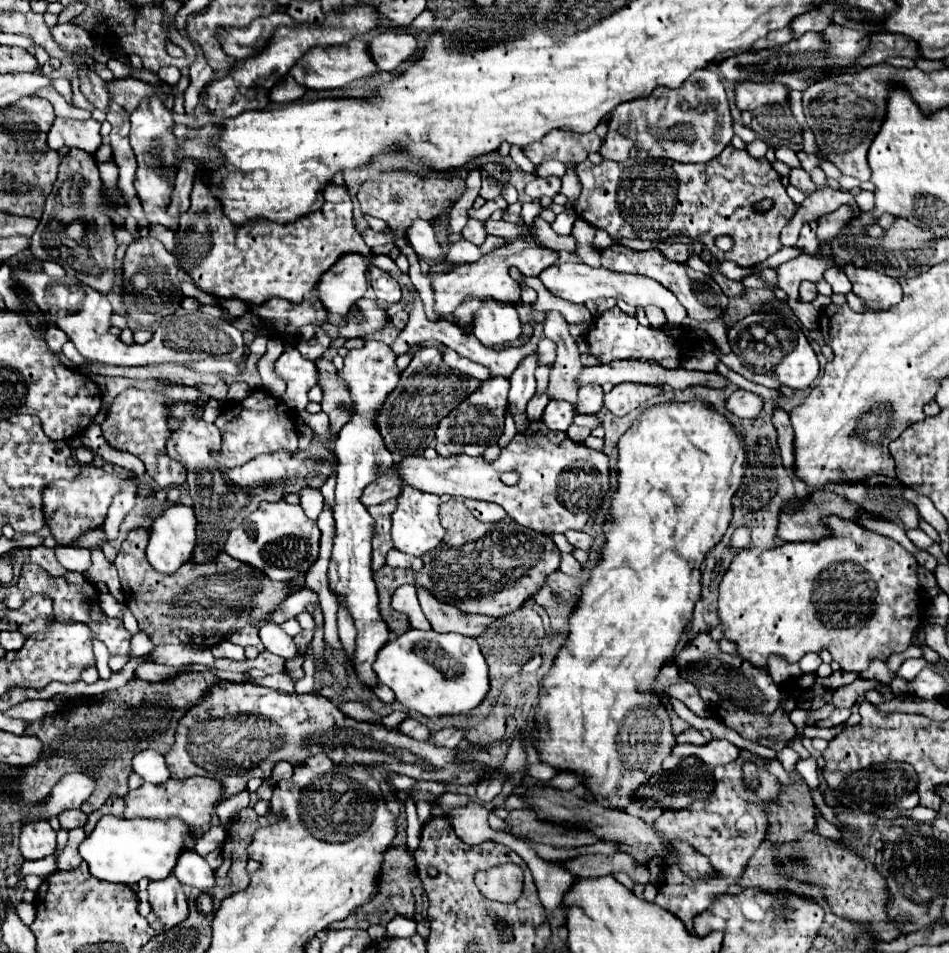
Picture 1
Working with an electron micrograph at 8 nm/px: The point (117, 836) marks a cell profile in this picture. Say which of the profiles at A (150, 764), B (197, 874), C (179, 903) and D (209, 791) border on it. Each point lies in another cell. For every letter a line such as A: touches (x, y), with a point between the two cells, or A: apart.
A: apart
B: touches (178, 860)
C: touches (162, 880)
D: touches (162, 819)

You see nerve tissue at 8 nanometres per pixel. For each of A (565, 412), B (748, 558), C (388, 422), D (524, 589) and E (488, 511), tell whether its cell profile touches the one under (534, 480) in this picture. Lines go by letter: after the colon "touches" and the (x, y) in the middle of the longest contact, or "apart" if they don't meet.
A: touches (557, 431)
B: apart
C: touches (409, 455)
D: touches (523, 525)
E: touches (489, 502)

